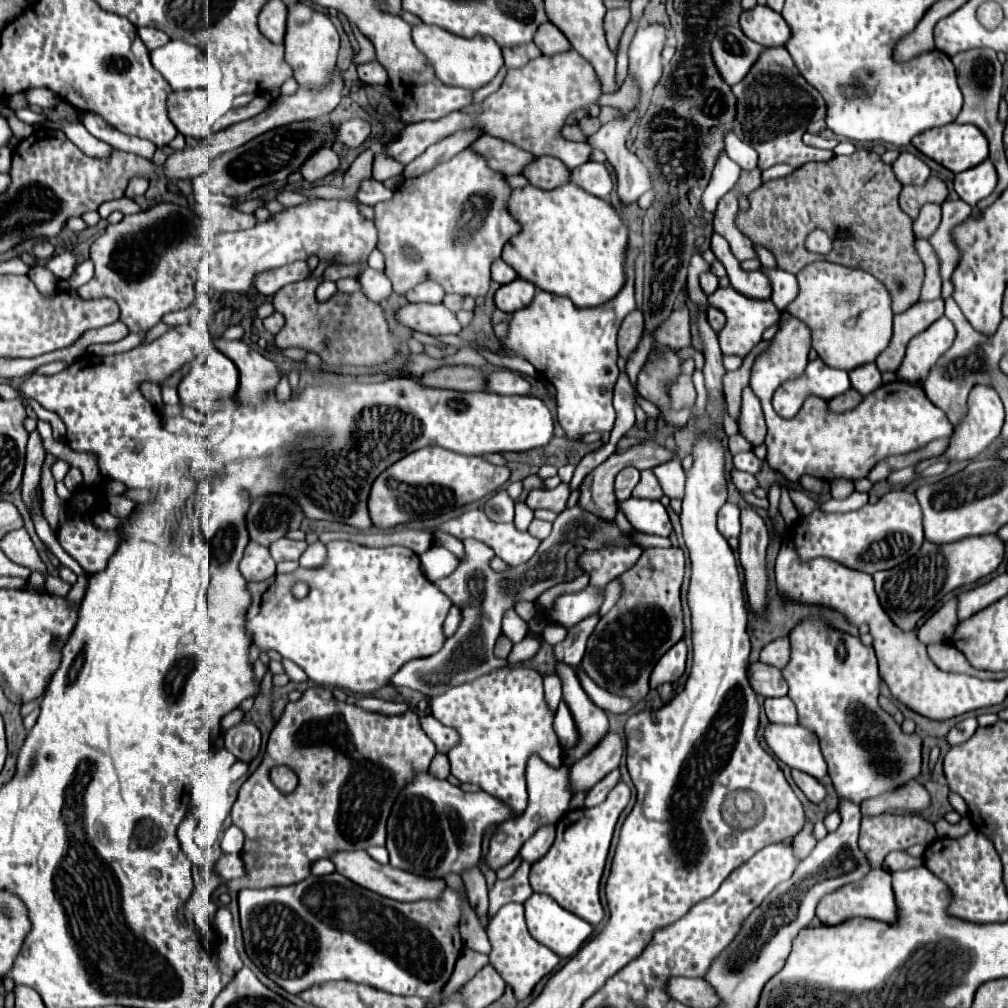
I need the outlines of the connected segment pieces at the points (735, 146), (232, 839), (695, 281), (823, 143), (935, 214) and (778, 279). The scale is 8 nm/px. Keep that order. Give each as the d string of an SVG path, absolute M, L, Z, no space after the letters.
M733 132L725 134L725 150L727 150L729 158L735 160L741 168L745 168L745 170L757 168L757 152L749 144L741 142Z
M229 826L221 838L221 850L225 854L239 854L243 848L243 832L237 826Z
M696 252L689 264L687 276L687 289L689 298L692 302L699 305L702 311L707 314L708 301L705 294L699 294L699 274L710 271L710 264L708 264L699 252Z
M805 134L803 136L803 142L807 144L807 146L815 146L815 148L827 148L827 150L833 150L837 144L839 144L839 140L827 140L827 138L823 138L823 136L817 136L817 134Z
M927 204L921 208L919 218L913 222L915 238L929 238L939 226L939 204Z
M761 266L759 270L763 270L771 278L771 288L773 288L771 302L775 302L775 306L779 306L779 310L783 312L787 308L787 304L793 302L797 296L797 278L779 268Z

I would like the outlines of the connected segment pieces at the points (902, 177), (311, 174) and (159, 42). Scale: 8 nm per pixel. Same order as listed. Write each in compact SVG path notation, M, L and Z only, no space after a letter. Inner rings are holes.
M901 152L891 166L901 184L923 184L931 174L929 166L909 152Z
M323 146L323 150L319 150L319 154L311 154L311 158L307 158L307 162L303 162L299 170L305 180L315 182L317 178L323 178L329 172L333 172L337 166L339 166L337 154L331 150L331 146Z
M137 28L137 34L143 40L143 44L147 46L147 50L155 50L169 42L169 36L157 28Z

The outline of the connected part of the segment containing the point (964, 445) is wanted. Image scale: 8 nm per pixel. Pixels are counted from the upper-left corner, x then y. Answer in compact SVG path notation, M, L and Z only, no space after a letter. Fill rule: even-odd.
M975 386L969 394L969 414L959 424L945 458L969 460L985 450L1001 432L1003 402L989 386Z

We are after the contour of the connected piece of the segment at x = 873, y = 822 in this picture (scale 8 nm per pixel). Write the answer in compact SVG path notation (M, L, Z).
M883 812L875 818L861 818L861 832L859 832L859 848L863 850L863 854L867 854L871 868L879 868L885 860L885 856L893 850L905 850L909 846L921 844L921 846L929 846L933 840L937 838L935 826L927 820L923 820L919 814L889 814Z

